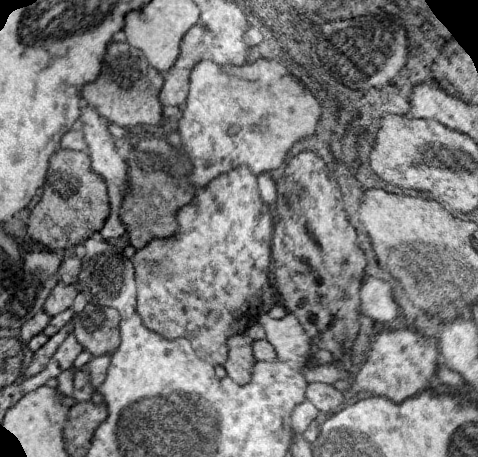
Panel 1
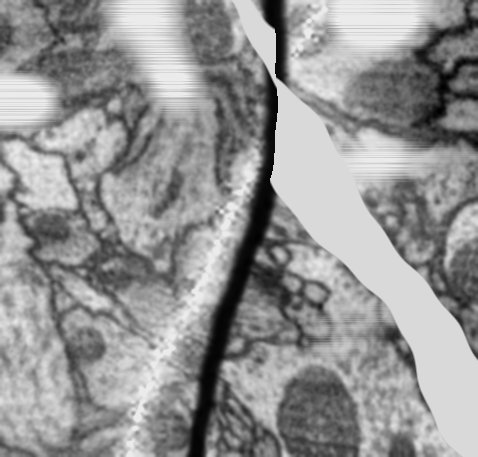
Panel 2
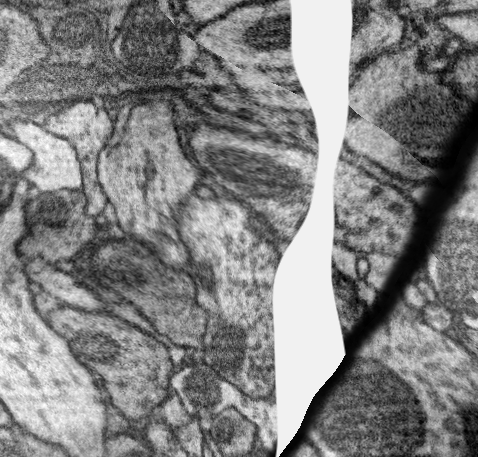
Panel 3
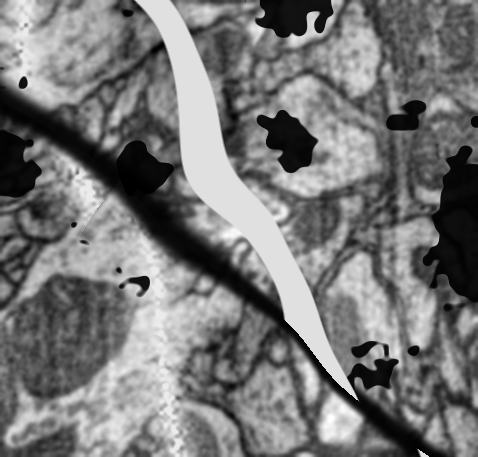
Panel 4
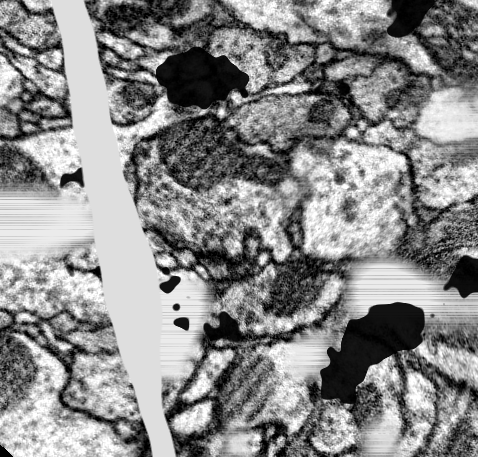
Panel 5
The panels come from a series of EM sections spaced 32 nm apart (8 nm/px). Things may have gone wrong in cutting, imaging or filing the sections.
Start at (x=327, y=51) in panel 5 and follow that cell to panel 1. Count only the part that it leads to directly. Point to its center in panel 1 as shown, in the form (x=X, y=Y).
(x=74, y=141)

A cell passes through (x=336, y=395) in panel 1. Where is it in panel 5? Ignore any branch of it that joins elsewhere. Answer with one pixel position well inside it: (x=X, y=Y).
(x=62, y=323)

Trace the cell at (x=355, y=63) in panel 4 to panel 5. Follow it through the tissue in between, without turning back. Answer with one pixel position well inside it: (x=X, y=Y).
(x=447, y=177)

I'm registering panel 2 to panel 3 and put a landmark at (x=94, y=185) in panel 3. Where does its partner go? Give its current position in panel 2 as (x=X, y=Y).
(x=94, y=207)

